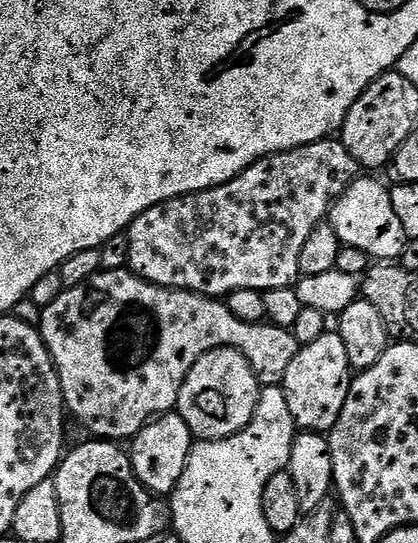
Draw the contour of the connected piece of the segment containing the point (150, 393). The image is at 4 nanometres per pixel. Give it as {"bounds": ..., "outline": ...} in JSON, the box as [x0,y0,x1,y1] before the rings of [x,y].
{"bounds":[38,269,302,441],"outline":[[[131,269],[122,271],[101,270],[100,274],[95,275],[90,282],[65,289],[49,307],[45,307],[41,310],[38,330],[56,366],[56,372],[60,378],[60,384],[62,385],[64,405],[67,414],[71,416],[71,418],[73,415],[73,417],[92,434],[89,436],[95,437],[100,441],[131,441],[133,437],[135,437],[149,421],[156,418],[157,415],[167,415],[175,412],[180,390],[186,381],[186,377],[190,373],[190,369],[194,365],[194,361],[198,361],[198,357],[202,357],[214,349],[218,349],[219,347],[233,347],[250,365],[250,369],[256,375],[256,379],[260,383],[261,388],[265,388],[279,387],[283,384],[284,378],[286,377],[286,369],[290,369],[290,365],[294,362],[294,357],[299,353],[302,346],[301,343],[292,336],[292,332],[289,328],[275,327],[275,325],[267,321],[262,323],[238,321],[238,317],[234,317],[228,313],[227,302],[221,301],[219,298],[209,297],[207,295],[196,295],[193,291],[174,291],[170,287],[159,287],[153,283],[147,283],[147,281],[140,278],[140,276],[133,273]]]}

